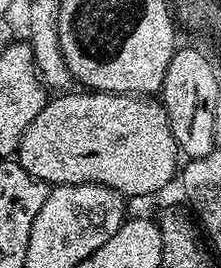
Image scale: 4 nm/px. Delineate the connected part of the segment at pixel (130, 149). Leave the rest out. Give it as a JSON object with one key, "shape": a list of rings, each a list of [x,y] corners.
{"shape":[[[69,90],[57,94],[60,95],[57,99],[56,96],[49,98],[42,113],[30,121],[18,148],[18,162],[26,173],[49,185],[97,183],[119,191],[125,197],[152,195],[162,190],[175,175],[177,178],[176,138],[172,136],[168,114],[159,98],[145,97],[140,93],[119,95],[113,91],[76,90],[80,91]]]}

